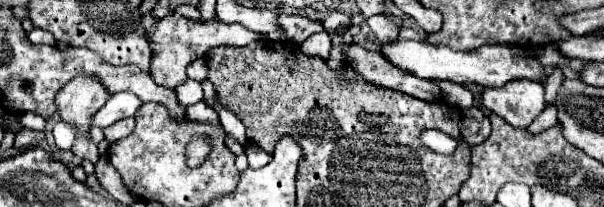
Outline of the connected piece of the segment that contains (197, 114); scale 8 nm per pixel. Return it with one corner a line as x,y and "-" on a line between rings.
199,101
195,105
189,105
185,111
185,117
191,121
209,121
211,125
219,121
219,115
215,113
213,107
209,107
205,101

